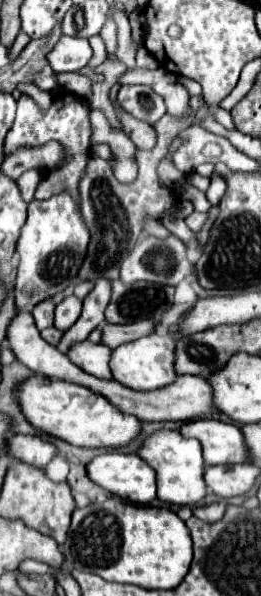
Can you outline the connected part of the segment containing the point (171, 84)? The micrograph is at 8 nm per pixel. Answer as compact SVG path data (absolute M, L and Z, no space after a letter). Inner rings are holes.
M157 68L157 70L127 70L123 76L119 76L117 84L147 84L151 86L163 100L167 106L167 112L173 116L181 116L183 112L187 112L187 100L189 100L189 92L179 84L177 76Z

